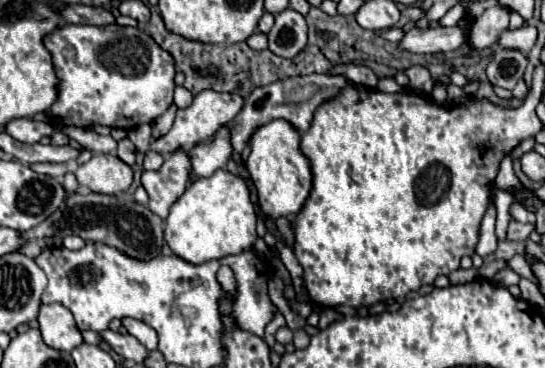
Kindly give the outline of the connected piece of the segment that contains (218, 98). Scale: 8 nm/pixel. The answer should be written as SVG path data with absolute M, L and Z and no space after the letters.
M202 90L198 96L194 96L194 102L188 108L178 110L172 130L166 136L154 140L150 146L152 146L152 150L156 150L162 156L166 156L166 154L174 152L180 146L192 148L198 142L206 142L206 140L210 140L214 136L214 132L218 132L218 128L228 126L234 120L234 116L242 110L242 106L244 106L244 100L242 100L240 94L226 94L226 92Z

